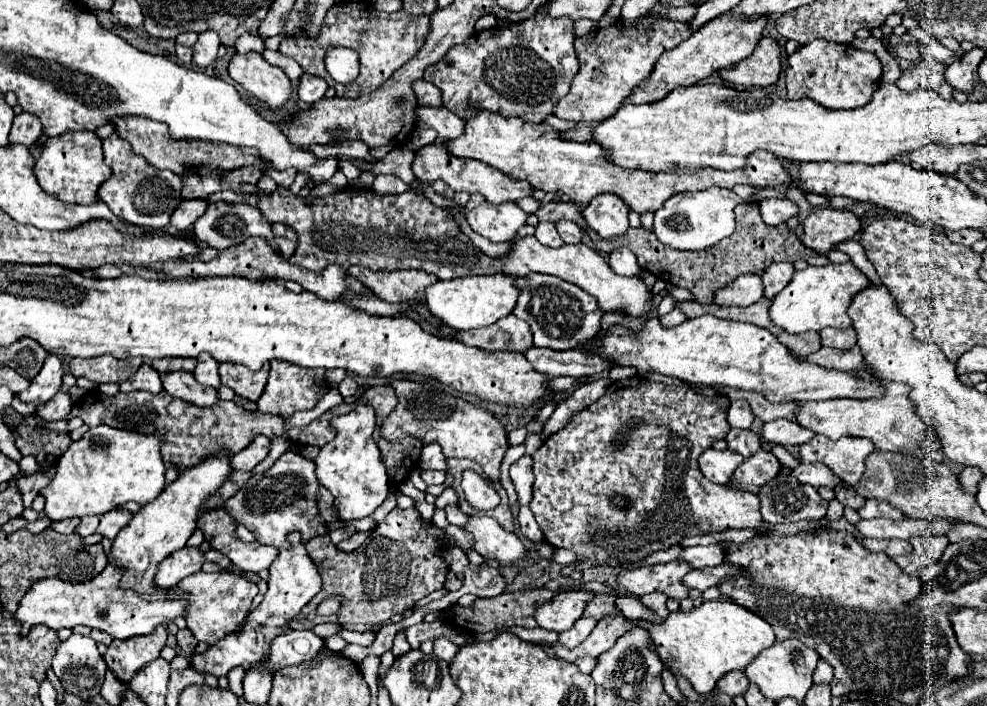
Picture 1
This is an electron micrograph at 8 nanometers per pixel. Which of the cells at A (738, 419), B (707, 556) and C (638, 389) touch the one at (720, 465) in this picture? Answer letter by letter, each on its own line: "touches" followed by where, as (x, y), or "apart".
A: apart
B: apart
C: touches (703, 474)

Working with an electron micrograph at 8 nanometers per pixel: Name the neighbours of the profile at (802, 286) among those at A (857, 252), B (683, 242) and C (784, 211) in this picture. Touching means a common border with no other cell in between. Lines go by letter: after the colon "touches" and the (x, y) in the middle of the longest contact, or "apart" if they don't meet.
A: touches (861, 270)
B: apart
C: apart

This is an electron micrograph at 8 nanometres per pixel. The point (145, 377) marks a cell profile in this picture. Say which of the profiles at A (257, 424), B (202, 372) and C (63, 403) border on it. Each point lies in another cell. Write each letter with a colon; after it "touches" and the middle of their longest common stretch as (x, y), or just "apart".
A: touches (141, 390)
B: apart
C: apart

